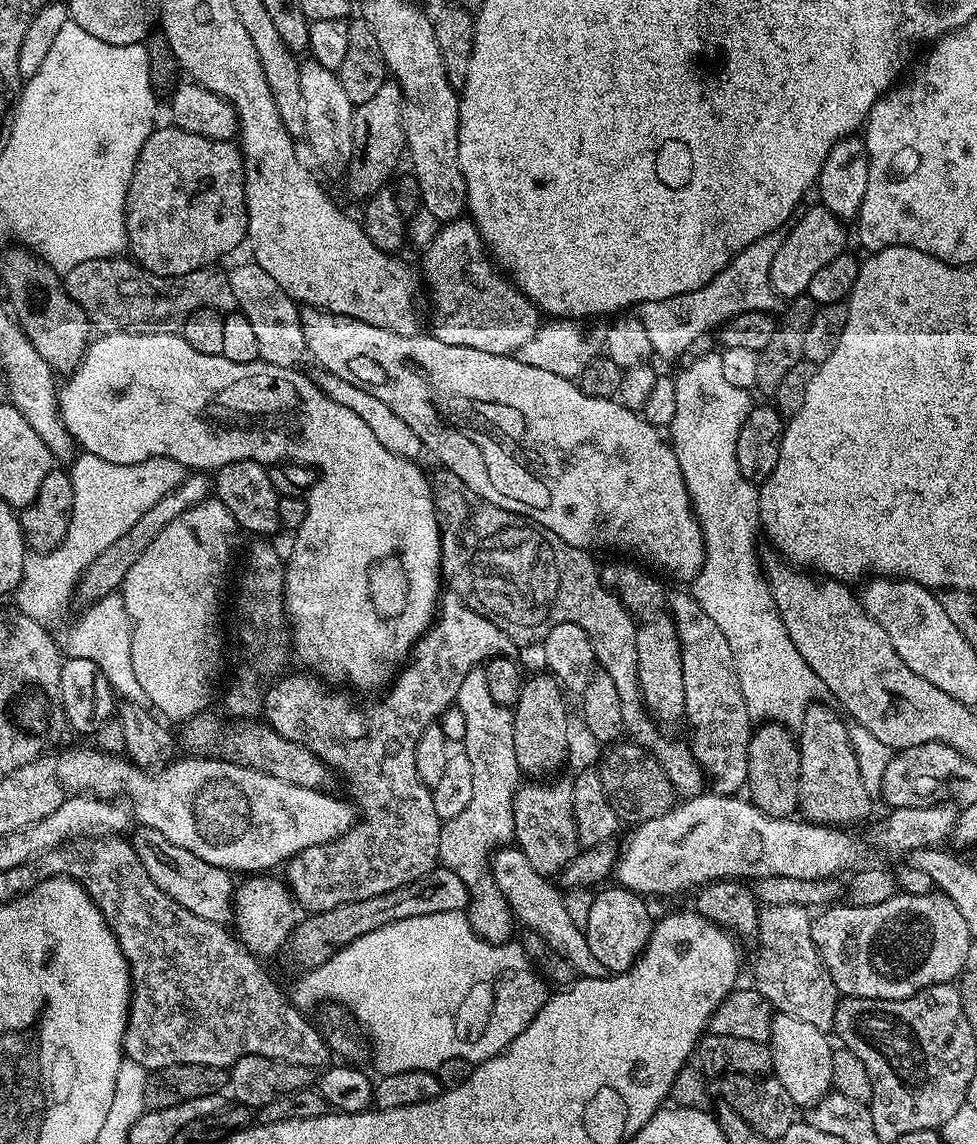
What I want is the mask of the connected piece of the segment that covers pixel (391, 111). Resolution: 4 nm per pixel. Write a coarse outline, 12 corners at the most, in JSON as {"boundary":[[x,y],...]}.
{"boundary":[[400,88],[355,105],[353,194],[385,187],[405,155]]}

